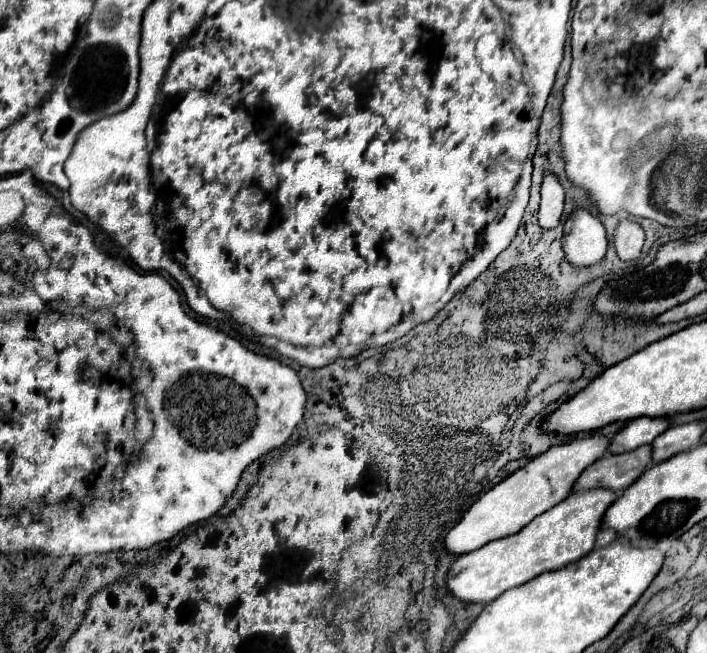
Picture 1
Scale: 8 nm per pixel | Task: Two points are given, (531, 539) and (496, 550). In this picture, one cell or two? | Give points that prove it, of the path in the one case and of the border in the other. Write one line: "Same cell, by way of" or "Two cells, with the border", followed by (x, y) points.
Same cell, by way of (514, 548)

